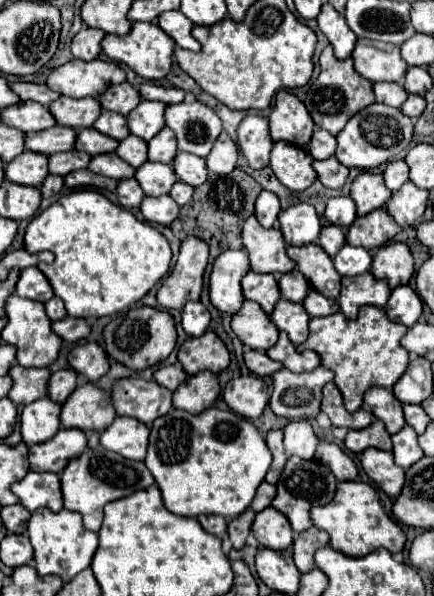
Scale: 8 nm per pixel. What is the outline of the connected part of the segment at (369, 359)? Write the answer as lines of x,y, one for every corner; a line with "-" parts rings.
362,306
358,318
352,322
342,312
310,318
308,340
298,346
298,350
310,348
320,356
322,366
336,372
334,384
344,398
344,406
354,412
362,408
362,396
372,386
392,388
394,380
402,376
408,364
408,352
402,348
400,338
406,334
406,326
392,322
382,308

